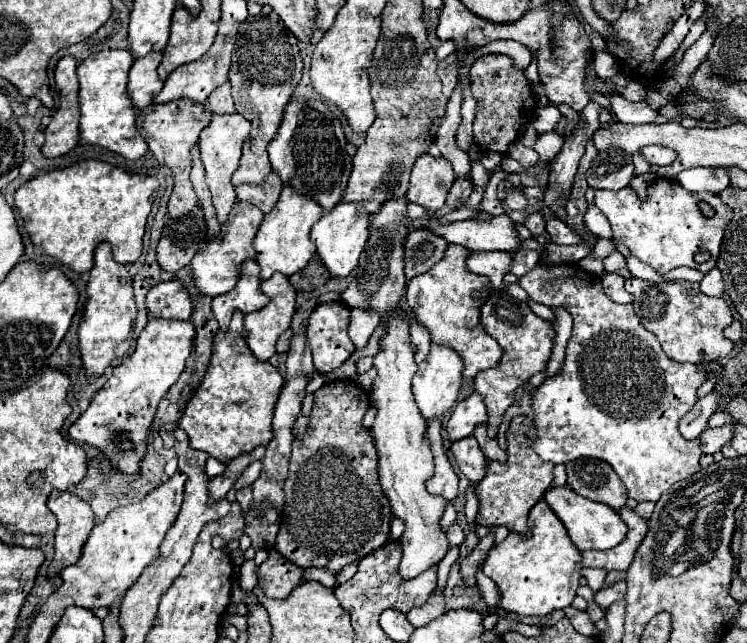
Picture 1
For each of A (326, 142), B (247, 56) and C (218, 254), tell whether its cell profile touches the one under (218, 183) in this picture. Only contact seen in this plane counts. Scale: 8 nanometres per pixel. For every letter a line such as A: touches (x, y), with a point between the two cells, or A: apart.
A: apart
B: touches (241, 146)
C: touches (229, 214)

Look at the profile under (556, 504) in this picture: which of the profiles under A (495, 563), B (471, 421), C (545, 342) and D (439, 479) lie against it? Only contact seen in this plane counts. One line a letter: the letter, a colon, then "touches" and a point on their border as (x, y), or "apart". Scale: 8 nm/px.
A: touches (563, 524)
B: apart
C: apart
D: apart

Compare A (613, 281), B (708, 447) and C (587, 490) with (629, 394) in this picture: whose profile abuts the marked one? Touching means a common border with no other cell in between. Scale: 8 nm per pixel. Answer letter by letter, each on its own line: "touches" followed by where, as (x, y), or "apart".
A: touches (609, 297)
B: touches (700, 445)
C: touches (609, 465)

